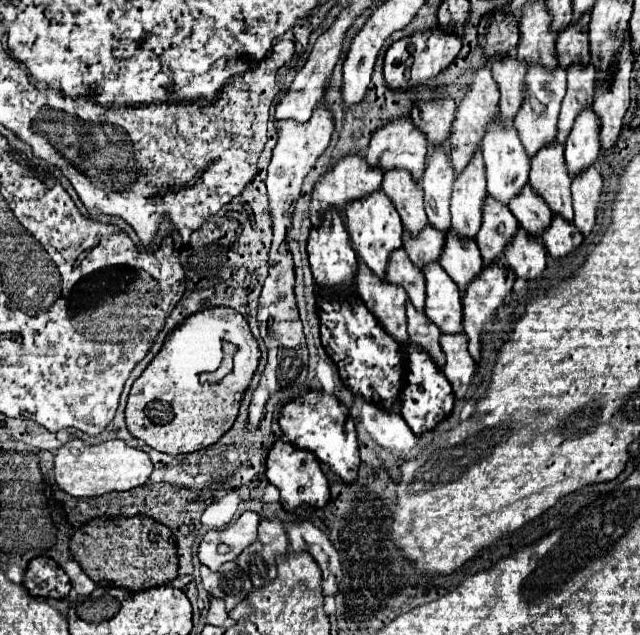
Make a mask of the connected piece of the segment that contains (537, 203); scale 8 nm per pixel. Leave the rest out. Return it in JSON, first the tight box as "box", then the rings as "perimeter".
{"box":[509,185,553,235],"perimeter":[[[527,185],[527,189],[523,189],[523,193],[515,197],[515,201],[511,201],[509,209],[517,217],[519,225],[531,235],[539,235],[553,217],[547,203],[531,189],[531,185]]]}

